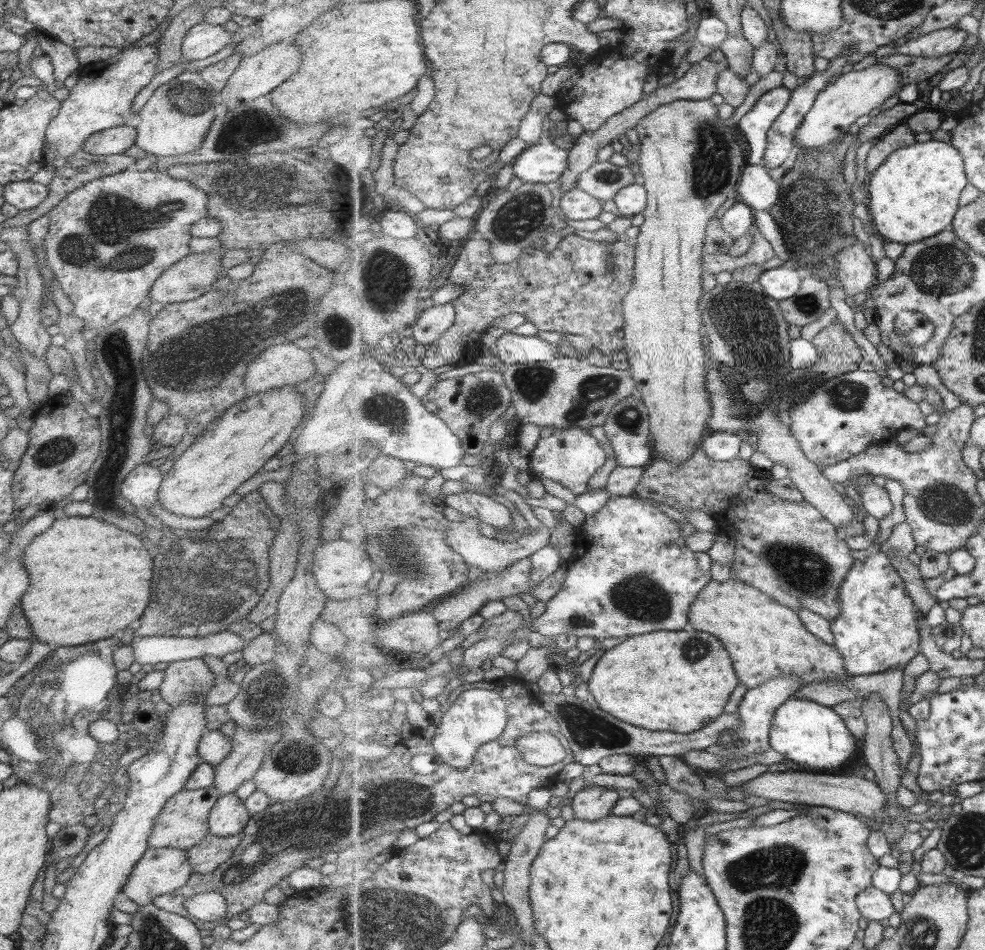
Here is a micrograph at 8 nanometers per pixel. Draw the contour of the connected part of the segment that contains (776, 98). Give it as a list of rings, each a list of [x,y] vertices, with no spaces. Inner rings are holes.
[[[782,85],[765,93],[754,108],[738,123],[751,146],[749,163],[758,166],[765,162],[769,145],[769,132],[790,104],[793,91]]]

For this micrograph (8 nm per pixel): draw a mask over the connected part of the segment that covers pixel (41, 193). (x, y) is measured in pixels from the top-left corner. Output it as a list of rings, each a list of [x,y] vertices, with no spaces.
[[[17,180],[5,184],[5,201],[18,210],[30,210],[41,204],[50,189],[42,183],[31,180]]]

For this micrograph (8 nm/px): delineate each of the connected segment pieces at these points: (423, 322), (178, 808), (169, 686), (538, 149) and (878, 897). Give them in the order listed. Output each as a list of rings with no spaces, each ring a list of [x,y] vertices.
[[[453,302],[428,304],[421,318],[413,326],[414,338],[423,345],[435,344],[457,323],[457,310]]]
[[[214,786],[188,790],[186,788],[176,793],[162,808],[162,812],[156,818],[156,824],[152,830],[149,847],[174,848],[187,850],[194,847],[209,834],[209,816],[212,807],[220,796],[220,790]]]
[[[202,658],[171,662],[164,674],[160,695],[173,708],[188,698],[204,698],[216,682]]]
[[[548,117],[544,120],[542,142],[528,147],[514,159],[515,175],[526,183],[552,185],[560,180],[570,165],[571,150],[564,150],[554,142],[551,128],[554,126]]]
[[[876,885],[860,893],[858,904],[866,923],[871,921],[886,923],[887,919],[892,918],[897,912],[890,894],[880,890]]]

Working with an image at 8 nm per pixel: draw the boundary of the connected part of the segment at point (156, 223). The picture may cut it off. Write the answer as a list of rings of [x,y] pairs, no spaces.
[[[131,167],[113,175],[91,180],[84,186],[68,193],[57,206],[49,210],[47,216],[50,219],[50,226],[48,226],[48,233],[43,240],[43,247],[46,249],[47,271],[55,276],[60,283],[60,287],[62,287],[62,292],[68,296],[74,305],[73,315],[84,320],[84,329],[99,334],[104,328],[114,324],[116,320],[132,314],[136,308],[143,306],[142,301],[150,293],[154,282],[160,279],[160,276],[168,268],[171,268],[172,264],[178,263],[181,259],[184,259],[184,256],[191,254],[189,243],[193,237],[189,231],[198,220],[207,217],[209,207],[208,193],[196,188],[196,185],[192,185],[186,180],[176,180],[168,173],[165,174],[155,168],[138,171]]]

